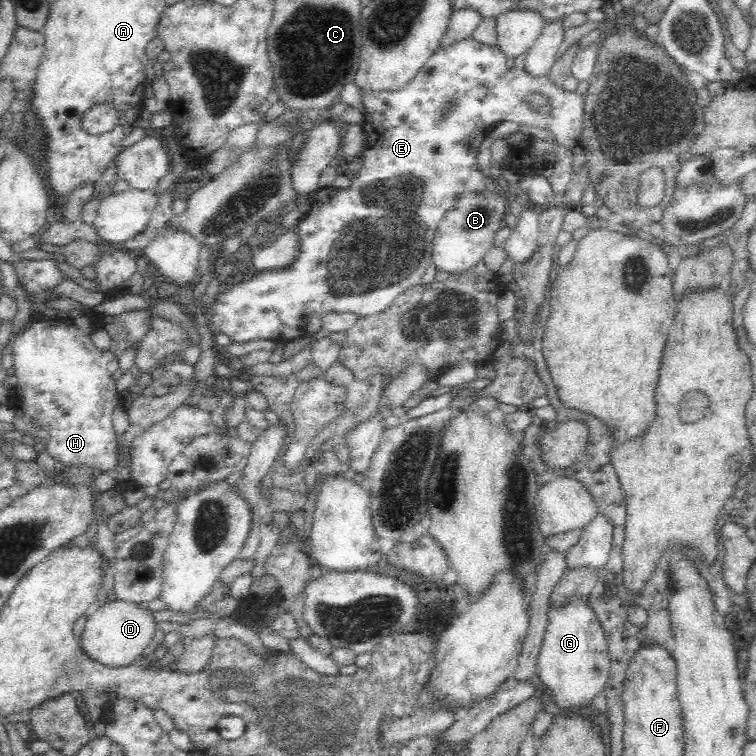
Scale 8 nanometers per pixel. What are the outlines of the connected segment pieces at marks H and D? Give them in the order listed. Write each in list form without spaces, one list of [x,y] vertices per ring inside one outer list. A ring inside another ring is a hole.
[[[56,257],[48,258],[48,260],[24,260],[20,259],[20,262],[16,262],[15,272],[17,274],[17,280],[20,280],[20,284],[22,284],[22,288],[26,288],[26,294],[36,294],[36,298],[29,304],[29,314],[28,320],[24,322],[24,324],[20,324],[20,332],[16,334],[16,336],[12,339],[12,358],[14,359],[15,376],[18,379],[18,384],[13,388],[11,394],[8,397],[7,405],[10,408],[15,408],[16,410],[20,410],[25,417],[30,418],[32,422],[38,425],[38,430],[30,430],[34,436],[48,436],[48,438],[44,438],[48,444],[46,444],[46,450],[48,450],[48,454],[54,458],[54,460],[62,460],[64,464],[88,464],[95,465],[96,468],[102,468],[104,473],[108,473],[114,466],[116,466],[116,443],[117,437],[115,436],[115,431],[113,430],[112,425],[112,416],[113,410],[118,407],[118,400],[120,400],[120,396],[118,396],[118,390],[116,390],[116,382],[114,378],[112,378],[113,372],[119,370],[119,360],[116,358],[116,354],[112,354],[110,350],[99,350],[94,347],[92,340],[90,339],[90,334],[92,331],[101,329],[104,326],[104,318],[105,315],[98,315],[97,312],[92,310],[92,307],[87,307],[82,305],[80,302],[73,301],[73,304],[70,304],[68,308],[57,308],[55,306],[56,303],[59,302],[60,299],[70,299],[70,298],[60,298],[60,296],[54,297],[54,288],[64,280],[64,278],[70,279],[67,275],[64,275],[58,269],[58,259]]]
[[[106,600],[87,618],[81,647],[94,659],[108,667],[125,667],[137,662],[144,650],[152,647],[156,622],[148,602],[126,602],[125,600]]]

